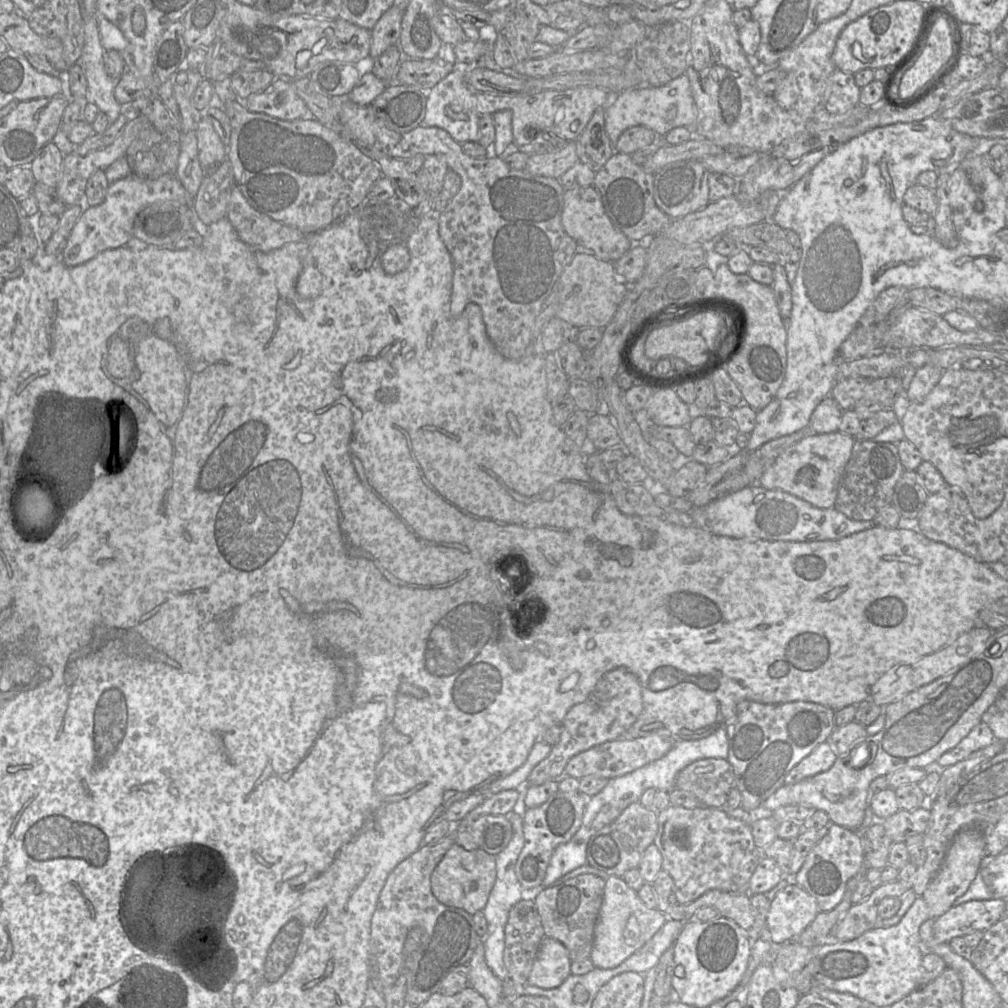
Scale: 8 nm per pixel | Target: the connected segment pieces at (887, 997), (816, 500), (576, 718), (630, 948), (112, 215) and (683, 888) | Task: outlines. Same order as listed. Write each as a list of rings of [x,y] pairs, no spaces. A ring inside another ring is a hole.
[[[965,828],[957,833],[940,869],[925,891],[917,895],[898,924],[888,928],[873,928],[850,941],[827,940],[812,947],[814,983],[837,992],[850,993],[875,1007],[889,1007],[920,988],[924,956],[920,926],[928,919],[943,915],[967,891],[985,854],[986,841],[978,828]]]
[[[840,431],[806,436],[785,449],[764,471],[758,484],[788,492],[818,508],[832,508],[855,441],[855,437]]]
[[[617,668],[605,674],[588,698],[573,706],[562,722],[559,742],[552,747],[548,757],[534,767],[526,787],[539,786],[565,776],[565,767],[577,754],[592,747],[616,740],[634,724],[643,709],[641,686],[637,677],[626,668]]]
[[[609,876],[605,880],[602,905],[594,928],[590,960],[595,968],[613,969],[640,949],[666,922],[657,908],[647,907],[637,891],[630,888],[622,877]]]
[[[131,174],[111,183],[105,200],[96,206],[88,206],[74,225],[61,259],[66,266],[83,264],[104,250],[125,246],[133,237],[134,222],[146,207],[158,203],[192,205],[192,196],[184,188],[176,174],[164,174],[156,179],[148,179]]]
[[[669,805],[658,813],[658,830],[653,843],[662,855],[662,868],[673,879],[673,895],[680,904],[687,904],[711,889],[734,894],[749,893],[749,881],[763,857],[755,843],[751,827],[740,819],[729,816],[724,807],[700,807],[687,809]]]

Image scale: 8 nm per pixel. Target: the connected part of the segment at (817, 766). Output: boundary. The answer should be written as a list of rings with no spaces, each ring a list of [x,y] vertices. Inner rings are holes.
[[[831,743],[817,745],[806,757],[795,765],[784,779],[784,784],[794,784],[807,777],[829,770],[838,758]]]

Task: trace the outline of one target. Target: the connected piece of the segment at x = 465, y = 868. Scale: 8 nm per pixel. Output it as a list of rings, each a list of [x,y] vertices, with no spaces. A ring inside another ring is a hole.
[[[454,843],[431,875],[431,890],[440,903],[474,915],[485,907],[495,880],[496,855],[489,854],[481,848],[468,851]]]

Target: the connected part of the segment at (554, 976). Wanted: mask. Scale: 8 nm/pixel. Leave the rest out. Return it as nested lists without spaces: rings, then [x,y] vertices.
[[[545,937],[528,976],[527,984],[543,989],[557,988],[571,974],[571,963],[564,945],[556,939]]]

